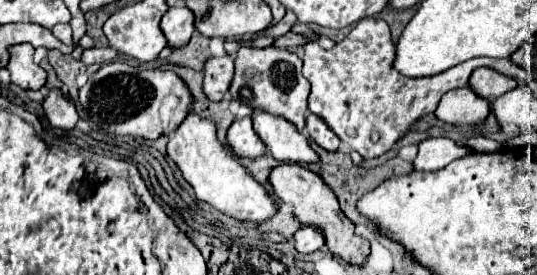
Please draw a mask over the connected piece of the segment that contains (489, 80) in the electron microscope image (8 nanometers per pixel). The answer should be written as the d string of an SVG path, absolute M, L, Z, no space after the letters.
M480 67L470 75L470 89L484 99L496 99L514 87L518 87L516 79L486 67Z

